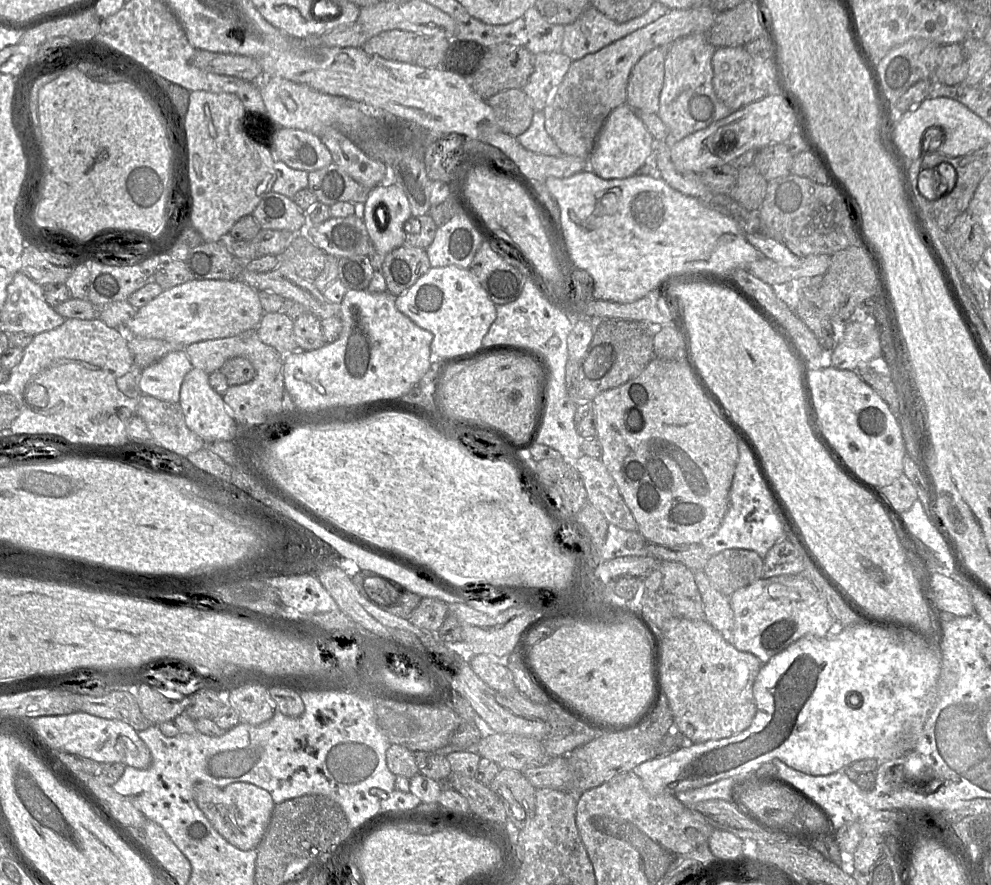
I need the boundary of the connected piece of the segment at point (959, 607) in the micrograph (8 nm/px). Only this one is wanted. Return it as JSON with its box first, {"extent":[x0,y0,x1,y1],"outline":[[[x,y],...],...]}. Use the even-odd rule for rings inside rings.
{"extent":[932,572,975,616],"outline":[[[933,572],[932,586],[941,610],[953,613],[955,616],[969,616],[975,613],[971,594],[953,578]]]}

